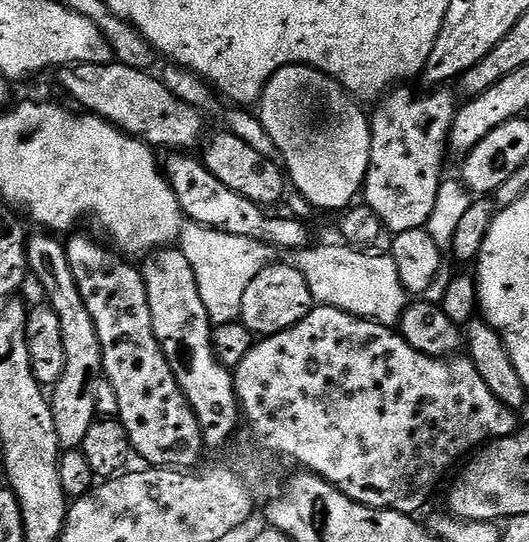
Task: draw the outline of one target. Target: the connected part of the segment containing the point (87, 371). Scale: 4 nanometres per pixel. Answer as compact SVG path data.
M37 231L34 237L32 234L28 238L25 250L32 280L34 277L41 284L45 292L44 300L55 311L55 315L59 315L59 323L63 326L63 351L67 351L67 363L59 383L51 389L55 435L59 435L62 450L80 449L91 423L99 417L95 403L97 385L103 380L99 335L91 315L87 315L87 303L83 303L83 295L79 295L75 275L71 275L71 263L67 263L64 244L48 232Z

